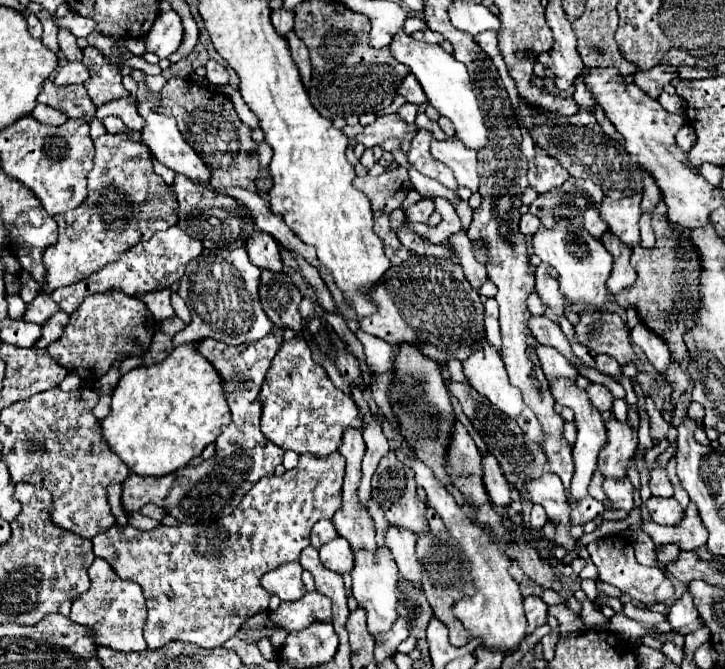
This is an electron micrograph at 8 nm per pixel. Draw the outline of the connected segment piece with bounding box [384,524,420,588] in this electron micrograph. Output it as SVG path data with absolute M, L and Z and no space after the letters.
M388 524L388 530L384 534L384 544L392 550L400 574L406 580L410 580L416 588L420 588L420 564L416 562L416 554L414 554L416 534L406 528Z

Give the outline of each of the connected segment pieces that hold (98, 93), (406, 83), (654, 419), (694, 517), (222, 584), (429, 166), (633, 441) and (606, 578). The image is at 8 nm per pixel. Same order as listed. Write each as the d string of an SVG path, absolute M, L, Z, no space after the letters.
M88 46L84 50L84 60L82 62L90 68L90 76L92 76L84 82L84 88L88 90L88 96L92 98L92 102L96 106L102 106L102 104L108 104L116 98L128 96L128 90L122 86L120 66L112 64L94 46Z
M408 74L408 78L404 78L402 80L402 84L398 86L398 90L396 90L402 98L406 98L408 102L412 102L412 104L426 104L428 100L424 98L424 90L422 90L422 86L420 86L420 82L416 82L416 76L414 74Z
M649 396L645 398L645 407L650 418L651 437L654 438L654 433L661 433L661 438L666 438L665 434L670 430L670 423L663 419L652 398Z
M692 502L688 504L686 516L682 518L682 522L678 526L658 526L658 524L646 522L644 528L654 538L656 544L676 542L684 550L698 550L700 546L706 544L706 538L708 538L708 532L704 530L698 510Z
M334 452L330 454L328 458L316 458L314 454L304 454L300 456L298 460L298 466L292 468L292 470L286 470L282 476L264 476L260 478L260 482L256 482L256 486L252 486L252 490L244 496L244 500L238 504L238 508L220 518L218 522L210 524L210 526L186 526L186 524L180 524L180 526L156 526L154 530L138 530L134 526L120 526L120 524L114 524L110 526L108 530L100 532L98 536L92 538L92 544L94 544L94 554L98 558L104 558L108 564L112 564L112 568L116 570L116 574L124 580L132 580L132 582L138 582L142 586L142 592L144 592L144 600L146 600L146 608L148 608L148 618L146 618L146 624L144 624L144 638L146 638L146 644L148 648L160 648L172 640L182 640L182 642L194 642L202 648L216 648L216 646L222 646L228 638L232 638L236 634L236 630L252 616L256 616L258 612L264 612L268 610L268 602L270 602L270 594L260 586L260 578L282 566L284 562L294 562L298 560L300 552L310 546L310 528L320 520L320 518L332 518L340 506L342 506L342 478L344 478L344 456L340 452Z
M418 130L414 140L410 142L410 150L406 154L408 164L414 166L420 174L424 174L428 178L436 178L438 182L442 182L450 190L456 190L456 180L454 180L452 170L448 170L448 166L444 166L442 162L438 162L430 156L430 150L428 150L430 140L432 140L432 132Z
M612 414L610 420L606 420L606 432L608 440L600 450L598 458L598 470L604 476L622 478L626 476L626 470L620 466L620 462L630 460L638 448L638 434L632 430L630 422L620 422Z
M606 536L606 538L598 538L598 540L590 542L586 548L588 548L590 560L598 568L598 578L606 584L620 588L624 594L628 592L632 596L632 600L638 600L638 602L644 602L650 606L650 604L668 602L674 598L674 586L668 580L666 572L662 572L660 568L646 568L646 566L638 564L634 558L634 548L630 542L624 542L616 536Z

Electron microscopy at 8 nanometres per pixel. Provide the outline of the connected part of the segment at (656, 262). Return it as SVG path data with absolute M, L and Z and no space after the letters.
M652 216L652 228L656 232L656 248L646 250L642 246L632 250L630 264L638 272L636 282L618 292L614 298L622 308L636 308L642 324L650 328L654 334L658 334L670 348L672 356L682 362L688 356L688 350L684 346L684 332L694 326L694 316L700 306L700 292L698 292L698 278L700 278L700 262L698 252L688 240L688 232L680 234L678 230L672 230L666 216Z

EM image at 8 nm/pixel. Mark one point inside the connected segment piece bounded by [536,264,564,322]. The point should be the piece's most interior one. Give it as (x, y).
(548, 289)

